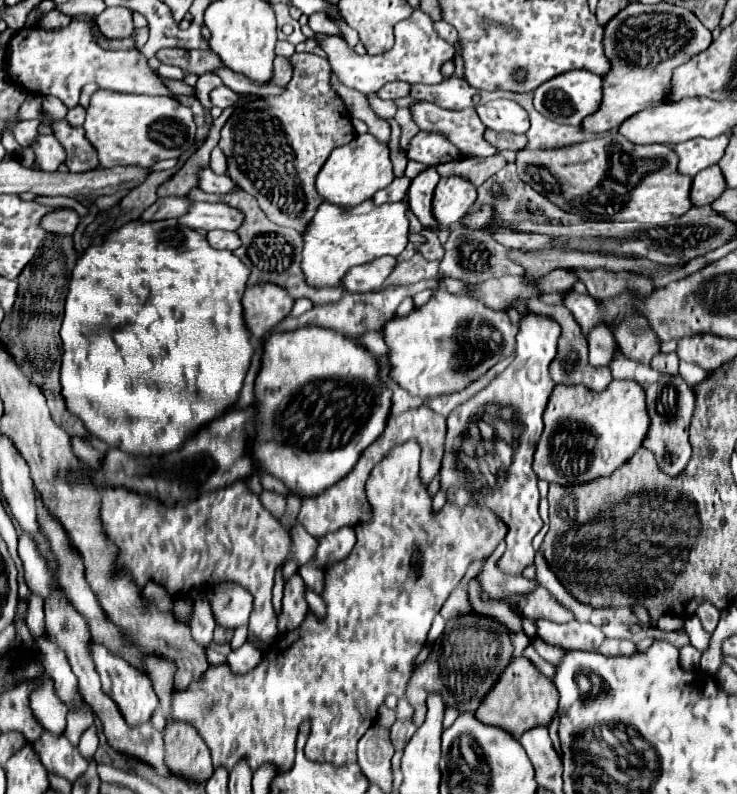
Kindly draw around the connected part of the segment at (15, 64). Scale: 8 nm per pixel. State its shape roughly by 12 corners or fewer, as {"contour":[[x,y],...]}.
{"contour":[[94,16],[20,28],[6,76],[74,108],[84,84],[176,98],[140,50],[104,50]]}

